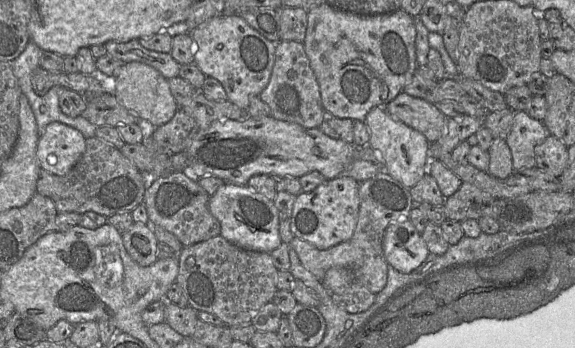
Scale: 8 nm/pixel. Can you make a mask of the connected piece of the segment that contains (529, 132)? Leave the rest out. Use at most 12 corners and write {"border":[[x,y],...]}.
{"border":[[527,111],[514,113],[505,141],[515,172],[535,167],[535,147],[549,135]]}

